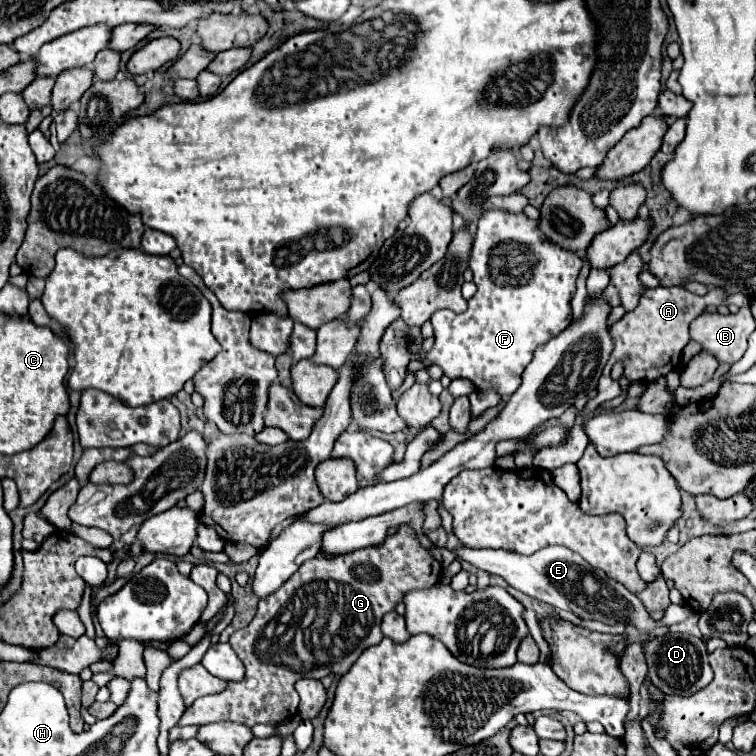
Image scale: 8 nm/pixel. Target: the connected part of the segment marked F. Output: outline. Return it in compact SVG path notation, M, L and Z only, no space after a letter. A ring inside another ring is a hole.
M488 210L480 218L480 230L476 230L468 266L474 272L478 290L468 300L466 312L454 314L450 310L440 310L432 314L430 322L434 326L434 346L426 354L426 360L440 366L448 378L468 378L478 390L492 388L506 398L518 390L520 374L530 364L534 350L550 342L572 322L570 300L576 292L576 278L580 274L582 260L578 254L560 250L560 246L552 246L552 242L544 242L538 222L528 220L522 212L508 214L502 210Z

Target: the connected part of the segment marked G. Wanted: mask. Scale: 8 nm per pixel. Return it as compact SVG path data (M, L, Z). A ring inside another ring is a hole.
M402 524L398 526L394 536L386 536L386 540L378 546L360 548L348 554L340 554L334 558L312 558L304 562L272 598L264 598L258 602L258 612L254 620L234 632L230 636L230 644L238 658L246 666L246 678L242 682L228 682L226 690L220 694L198 698L192 706L186 708L182 718L178 720L178 726L202 726L210 722L238 722L244 726L254 724L270 724L276 726L288 718L292 718L298 710L298 694L294 690L294 682L300 678L324 678L328 674L342 676L348 672L348 668L356 662L356 658L362 654L364 648L370 648L378 644L384 636L380 630L382 616L386 612L392 612L396 604L402 602L404 594L412 590L424 590L432 588L440 582L442 566L432 556L430 548L426 548L418 534ZM356 566L362 566L366 570L364 580L356 578L354 570Z

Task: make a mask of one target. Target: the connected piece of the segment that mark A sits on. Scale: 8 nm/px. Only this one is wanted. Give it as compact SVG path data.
M684 286L644 288L638 306L632 312L626 312L622 316L622 320L618 320L616 324L610 326L610 338L614 342L614 348L606 366L604 366L604 370L602 370L602 376L598 380L598 394L592 400L588 400L588 404L578 412L576 422L584 424L586 414L596 410L602 402L620 396L620 384L616 380L612 380L612 376L610 376L610 370L616 362L624 364L624 376L628 380L654 382L660 376L666 376L668 372L672 372L680 366L682 348L690 340L688 324L698 314L702 314L702 310L706 306L710 306L710 304L736 304L736 306L742 306L744 302L746 302L746 298L742 294L732 294L732 292L728 292L726 288L720 288L720 286L710 288L710 292L706 296L692 294Z

